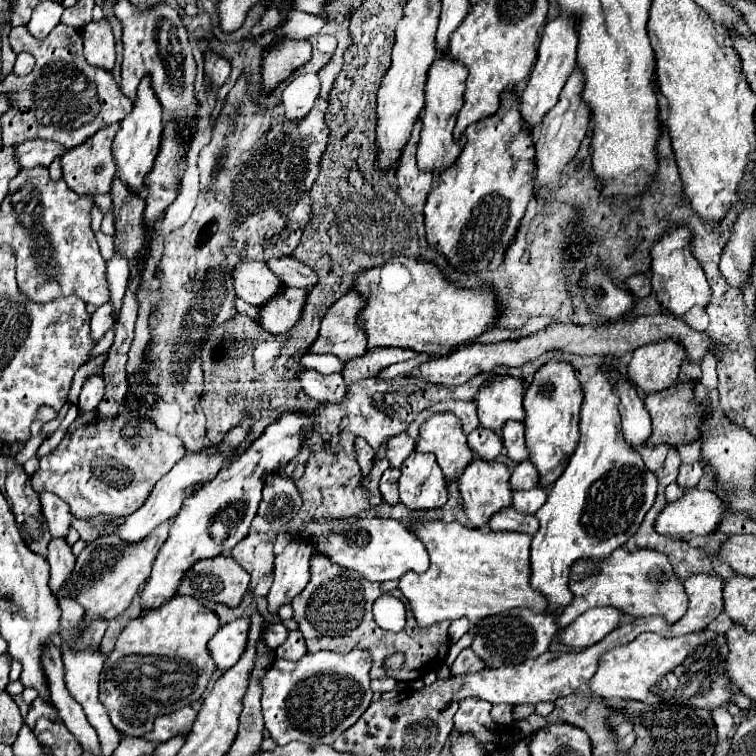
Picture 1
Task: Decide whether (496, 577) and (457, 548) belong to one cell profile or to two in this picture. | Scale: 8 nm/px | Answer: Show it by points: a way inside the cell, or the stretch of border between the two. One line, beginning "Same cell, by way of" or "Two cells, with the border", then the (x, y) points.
Same cell, by way of (488, 582), (458, 557)

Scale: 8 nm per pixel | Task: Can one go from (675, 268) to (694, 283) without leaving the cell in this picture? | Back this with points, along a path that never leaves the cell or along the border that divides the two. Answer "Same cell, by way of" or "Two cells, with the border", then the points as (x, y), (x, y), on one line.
Same cell, by way of (681, 278)

